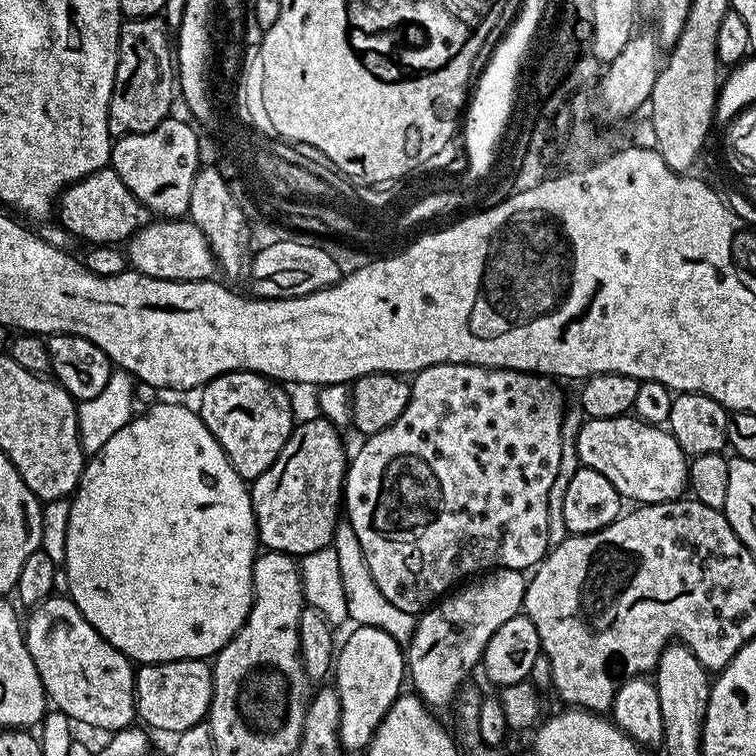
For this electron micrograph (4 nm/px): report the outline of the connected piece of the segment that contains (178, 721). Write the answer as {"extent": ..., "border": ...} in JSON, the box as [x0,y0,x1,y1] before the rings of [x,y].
{"extent":[135,660,214,734],"border":[[[208,660],[142,664],[135,669],[135,675],[136,715],[140,720],[145,720],[143,723],[149,729],[179,734],[190,730],[195,724],[205,723],[214,694],[212,664]]]}

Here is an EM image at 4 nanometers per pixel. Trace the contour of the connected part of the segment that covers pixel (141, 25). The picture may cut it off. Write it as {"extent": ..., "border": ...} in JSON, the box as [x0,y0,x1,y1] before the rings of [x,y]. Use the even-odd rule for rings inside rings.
{"extent":[108,15,178,138],"border":[[[163,15],[158,16],[138,16],[128,18],[121,23],[120,26],[120,41],[118,42],[118,70],[114,78],[114,90],[110,98],[110,106],[108,107],[108,129],[114,138],[121,136],[129,136],[130,134],[146,134],[150,130],[154,130],[154,126],[158,126],[162,121],[169,119],[172,108],[172,92],[174,96],[174,85],[178,80],[178,72],[174,67],[174,44],[170,39],[170,29],[168,23],[163,18]]]}

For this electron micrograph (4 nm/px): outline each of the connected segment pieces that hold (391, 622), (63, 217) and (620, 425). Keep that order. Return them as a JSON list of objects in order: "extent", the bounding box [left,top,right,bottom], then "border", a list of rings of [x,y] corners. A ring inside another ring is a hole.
[{"extent":[330,522,417,645],"border":[[[341,522],[336,526],[336,533],[330,546],[338,554],[349,621],[356,626],[374,626],[378,630],[384,630],[400,645],[407,645],[416,629],[417,613],[398,610],[398,606],[394,606],[394,602],[390,602],[386,599],[386,594],[382,594],[382,590],[378,590],[378,582],[374,582],[374,578],[370,578],[370,566],[366,566],[366,554],[362,554],[358,534],[354,534],[354,530],[348,523]]]},{"extent":[56,168,150,245],"border":[[[103,168],[61,192],[57,201],[56,216],[61,227],[68,229],[73,237],[89,240],[88,244],[123,245],[140,228],[150,222],[148,208],[136,200],[136,195],[118,178],[111,168]],[[59,216],[59,217],[58,217]]]},{"extent":[576,414,688,505],"border":[[[635,414],[618,418],[585,419],[580,433],[576,436],[576,456],[579,463],[590,470],[598,470],[602,478],[610,481],[610,486],[618,490],[625,501],[636,500],[637,505],[661,504],[667,500],[679,500],[685,495],[688,487],[688,461],[682,446],[672,437],[667,427],[648,424],[639,420]]]}]

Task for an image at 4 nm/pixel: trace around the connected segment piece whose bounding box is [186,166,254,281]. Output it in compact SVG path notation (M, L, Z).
M204 166L196 173L194 190L190 194L190 206L186 216L187 219L195 222L198 230L202 230L202 234L206 234L212 246L212 252L216 256L219 271L225 272L229 276L227 277L229 281L236 280L243 272L245 275L249 271L250 261L254 256L252 232L248 229L250 220L244 215L242 206L235 200L219 167Z

